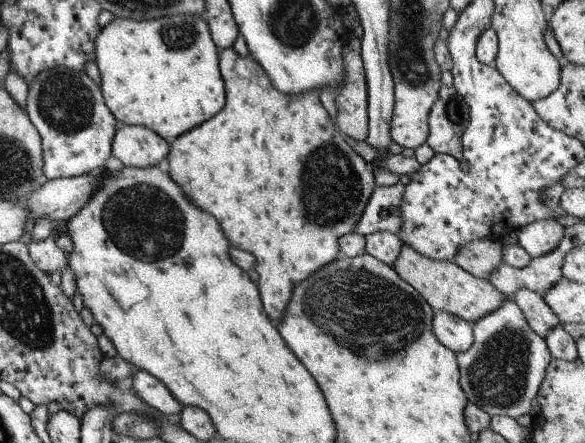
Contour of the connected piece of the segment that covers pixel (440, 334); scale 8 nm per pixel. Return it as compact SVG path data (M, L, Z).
M434 310L432 332L437 341L453 353L465 351L472 342L472 327L460 317Z

